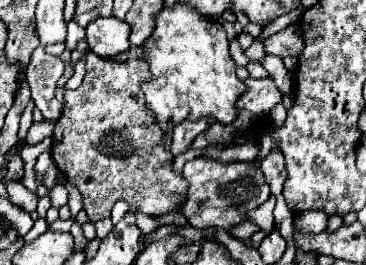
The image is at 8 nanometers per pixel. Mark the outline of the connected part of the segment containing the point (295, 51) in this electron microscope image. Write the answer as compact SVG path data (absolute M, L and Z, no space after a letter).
M289 25L287 29L265 39L265 49L277 57L299 57L303 51L303 37L299 25Z

